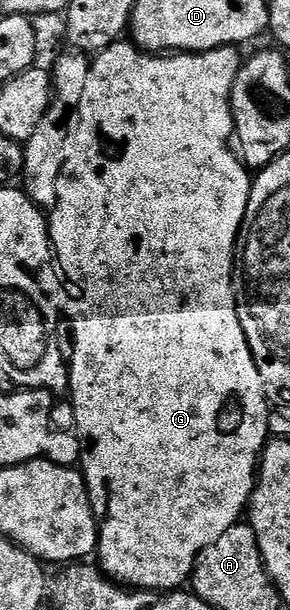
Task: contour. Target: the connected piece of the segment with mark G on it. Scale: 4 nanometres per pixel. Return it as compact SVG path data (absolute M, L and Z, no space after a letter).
M121 40L95 55L88 68L86 89L82 91L78 108L80 134L76 134L72 154L68 154L64 178L60 178L60 206L56 206L56 218L47 215L54 261L67 285L69 282L80 293L70 316L74 356L70 361L68 381L76 417L74 433L80 440L78 466L100 527L98 566L111 581L145 592L181 589L191 579L196 561L206 547L214 544L226 528L241 521L243 514L240 513L243 510L245 513L252 501L260 455L270 441L269 395L240 323L238 290L234 285L240 226L244 222L246 204L252 191L249 167L244 165L233 147L232 150L228 147L228 138L230 142L234 134L232 85L242 65L238 51L236 46L219 46L216 50L172 52L161 56L139 49L131 41Z

